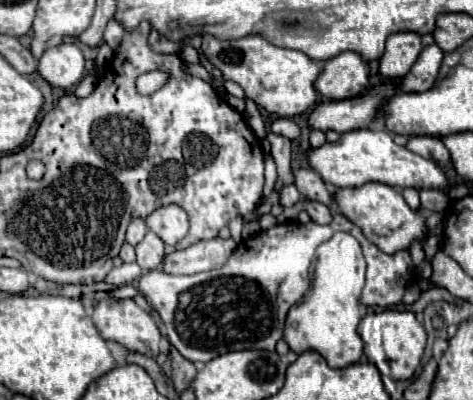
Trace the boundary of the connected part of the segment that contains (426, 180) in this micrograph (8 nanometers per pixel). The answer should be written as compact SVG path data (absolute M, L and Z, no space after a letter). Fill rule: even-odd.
M351 130L341 134L341 138L333 144L325 144L317 150L309 150L309 164L321 178L333 188L355 188L367 182L381 182L393 188L435 188L445 190L449 186L449 176L439 162L427 160L419 154L409 152L405 146L393 142L389 132L375 130Z

